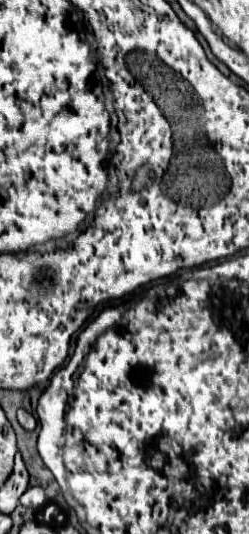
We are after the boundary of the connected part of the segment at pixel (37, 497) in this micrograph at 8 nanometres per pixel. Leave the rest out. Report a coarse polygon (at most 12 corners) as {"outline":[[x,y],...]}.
{"outline":[[41,486],[29,488],[21,496],[25,508],[41,508],[47,502]]}

